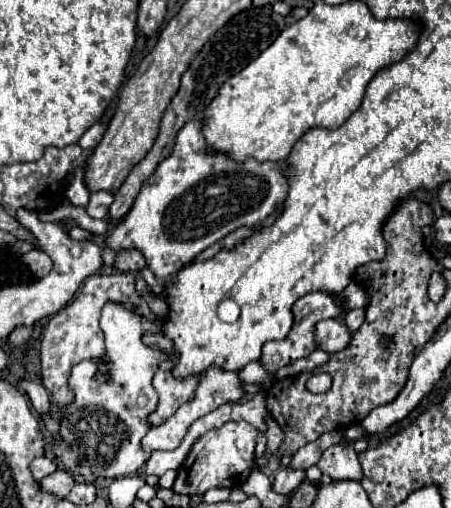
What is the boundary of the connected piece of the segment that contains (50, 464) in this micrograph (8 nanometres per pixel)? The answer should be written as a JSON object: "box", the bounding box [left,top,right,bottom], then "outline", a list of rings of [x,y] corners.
{"box":[31,456,59,480],"outline":[[[41,456],[41,458],[35,458],[31,462],[31,472],[33,472],[35,480],[41,480],[41,478],[53,474],[57,468],[59,468],[57,462],[53,458],[49,458],[49,456]]]}

